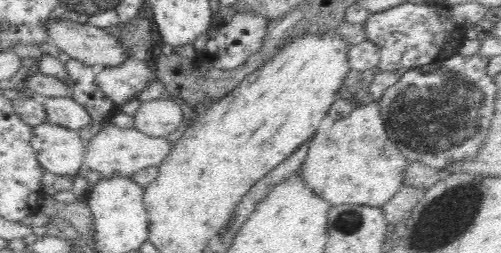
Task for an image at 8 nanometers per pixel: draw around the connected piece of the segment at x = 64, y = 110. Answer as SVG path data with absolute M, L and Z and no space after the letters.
M71 96L38 97L38 99L43 104L50 123L56 123L78 132L82 127L89 127L93 123L86 109Z

